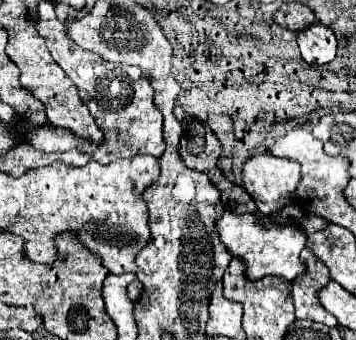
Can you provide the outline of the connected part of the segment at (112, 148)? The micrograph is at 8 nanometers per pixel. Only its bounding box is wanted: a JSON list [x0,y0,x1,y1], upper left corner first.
[28,19,166,163]

